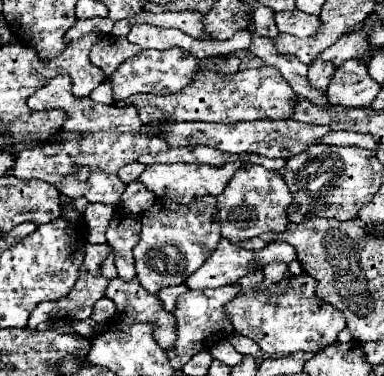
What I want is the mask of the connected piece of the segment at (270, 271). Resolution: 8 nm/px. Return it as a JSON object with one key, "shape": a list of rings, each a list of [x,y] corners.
{"shape":[[[274,263],[274,265],[266,265],[266,267],[264,267],[264,275],[266,275],[266,279],[264,279],[262,285],[268,287],[268,285],[272,285],[272,283],[284,279],[284,277],[288,277],[290,271],[288,271],[286,263]]]}

